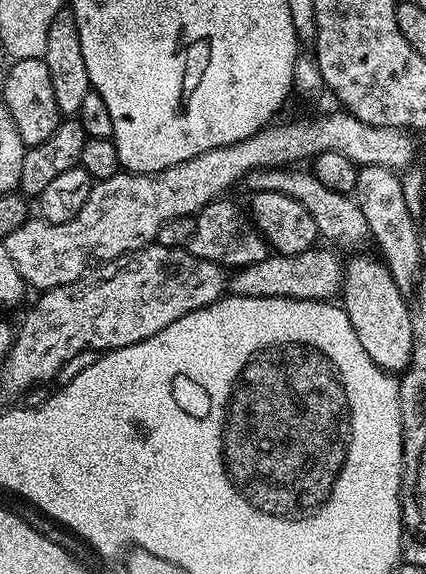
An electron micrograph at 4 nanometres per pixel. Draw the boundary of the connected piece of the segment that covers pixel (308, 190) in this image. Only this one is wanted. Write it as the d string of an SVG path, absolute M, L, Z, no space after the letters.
M297 166L284 168L257 168L254 172L248 172L243 179L244 186L249 187L250 193L274 192L275 194L287 194L311 214L317 223L317 234L322 241L328 242L334 249L345 254L357 254L362 251L365 243L369 244L371 237L367 218L363 218L363 210L359 210L356 199L352 195L335 190L327 190L319 178L315 178L312 171L300 172Z

